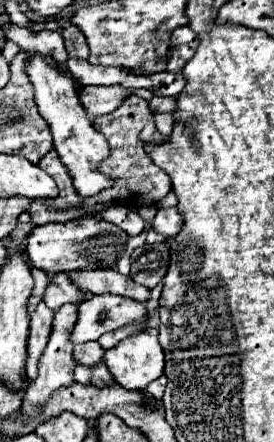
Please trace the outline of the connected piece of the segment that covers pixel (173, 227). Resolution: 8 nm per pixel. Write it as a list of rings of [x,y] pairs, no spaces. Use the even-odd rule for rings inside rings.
[[[175,207],[159,209],[153,219],[153,231],[161,233],[165,237],[175,237],[181,231],[181,225],[183,225],[183,221],[181,221],[181,215]]]

